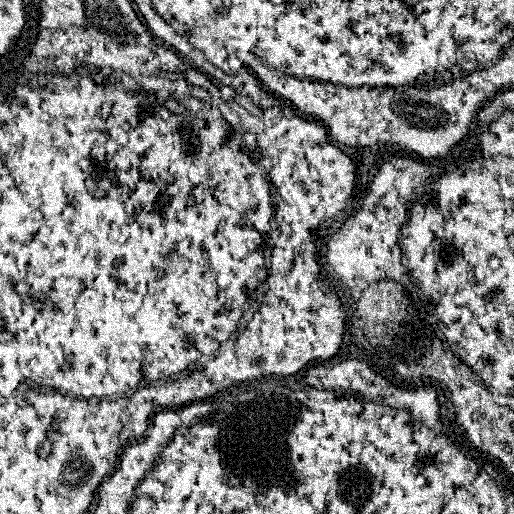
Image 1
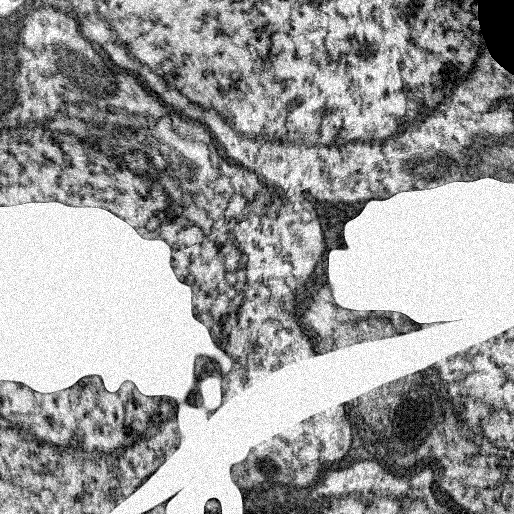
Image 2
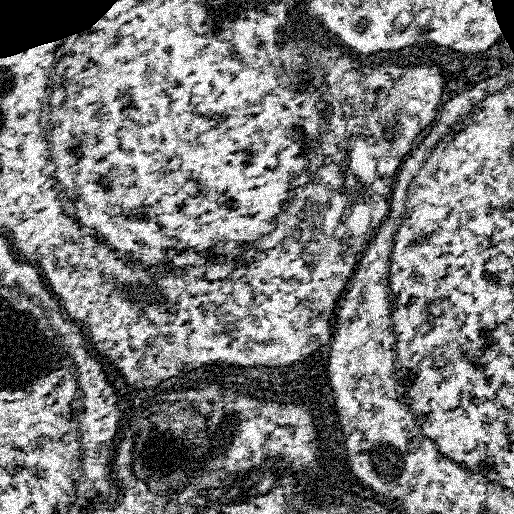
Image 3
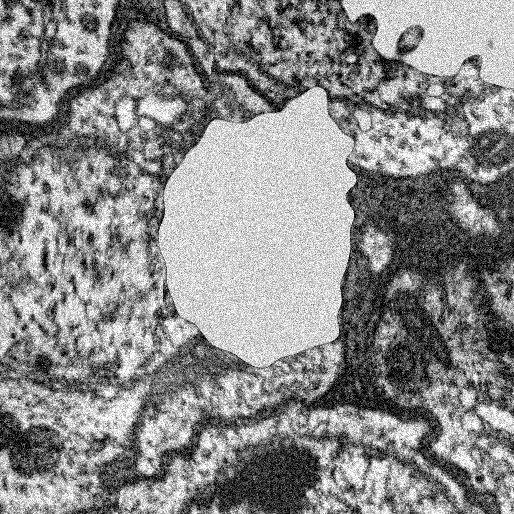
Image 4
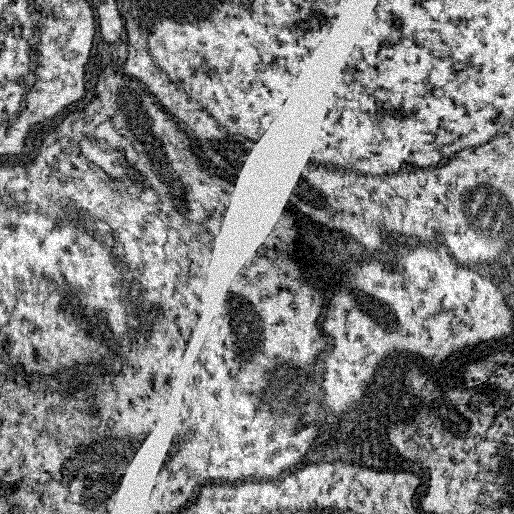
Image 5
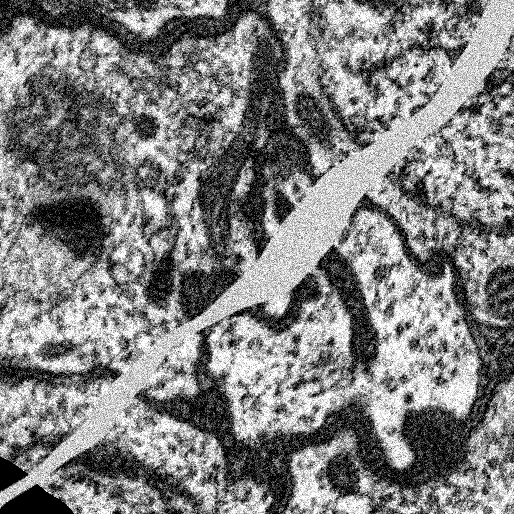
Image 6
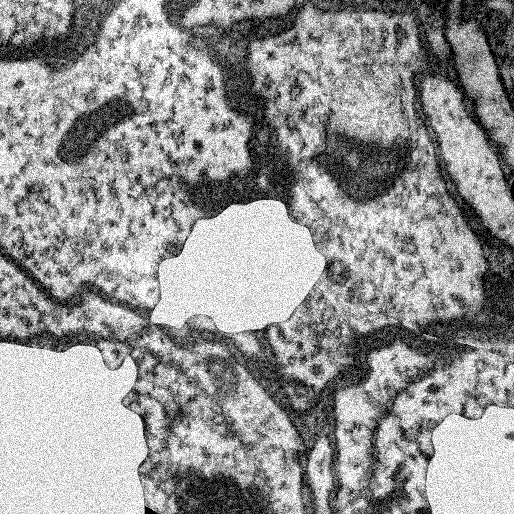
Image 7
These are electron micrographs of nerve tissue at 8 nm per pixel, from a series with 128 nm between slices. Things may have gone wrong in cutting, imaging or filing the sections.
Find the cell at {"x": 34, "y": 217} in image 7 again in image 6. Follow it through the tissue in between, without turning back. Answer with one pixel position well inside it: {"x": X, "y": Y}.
{"x": 375, "y": 331}

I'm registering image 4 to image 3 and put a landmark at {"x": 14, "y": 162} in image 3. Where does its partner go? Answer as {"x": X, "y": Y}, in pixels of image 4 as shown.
{"x": 86, "y": 435}

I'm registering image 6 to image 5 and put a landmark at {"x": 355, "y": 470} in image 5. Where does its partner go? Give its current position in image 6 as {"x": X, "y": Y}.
{"x": 235, "y": 451}

